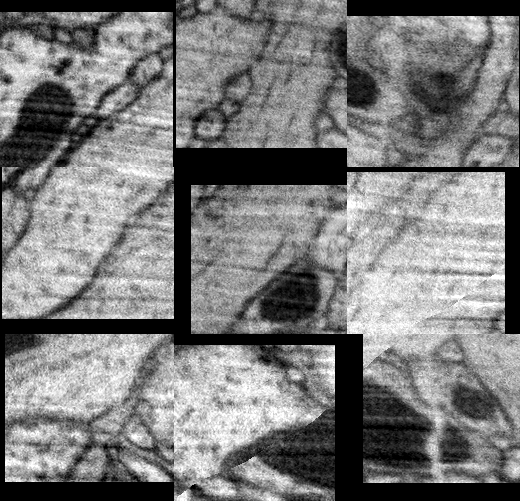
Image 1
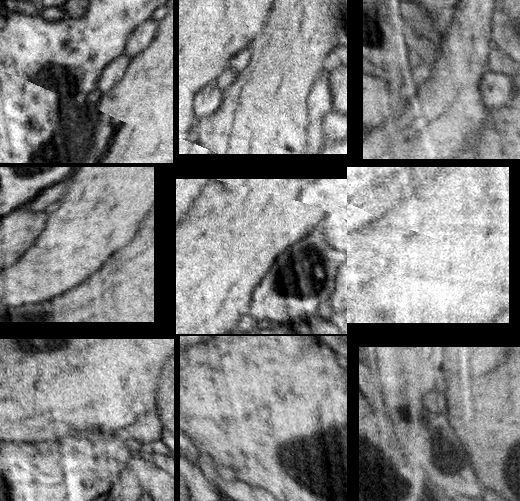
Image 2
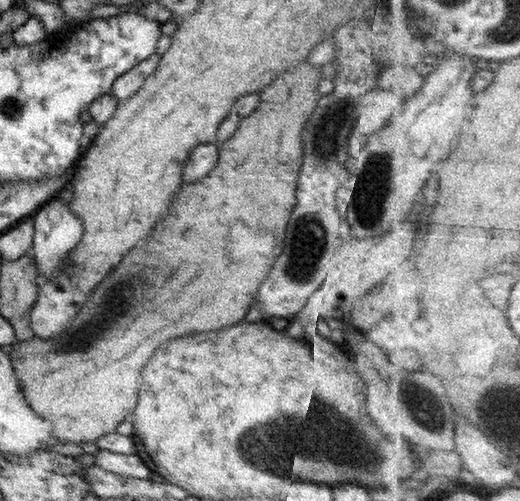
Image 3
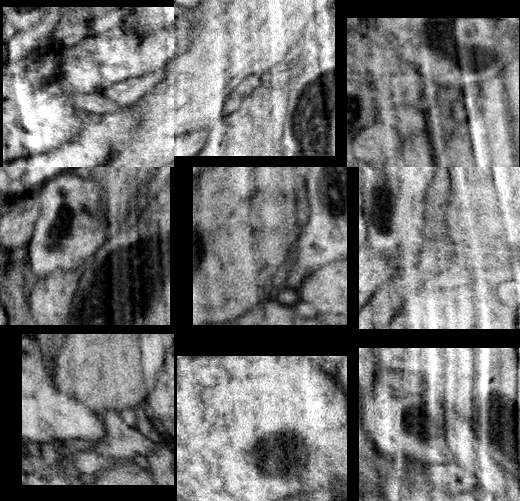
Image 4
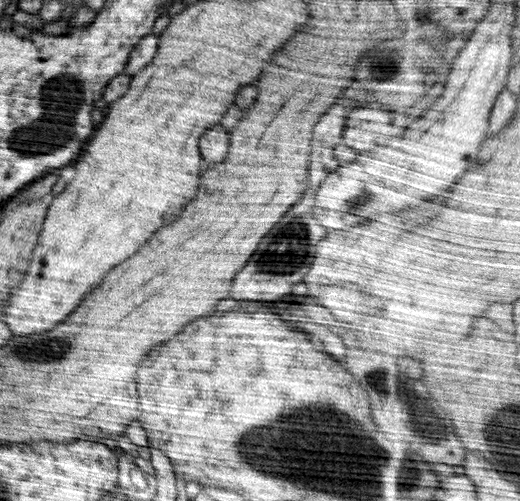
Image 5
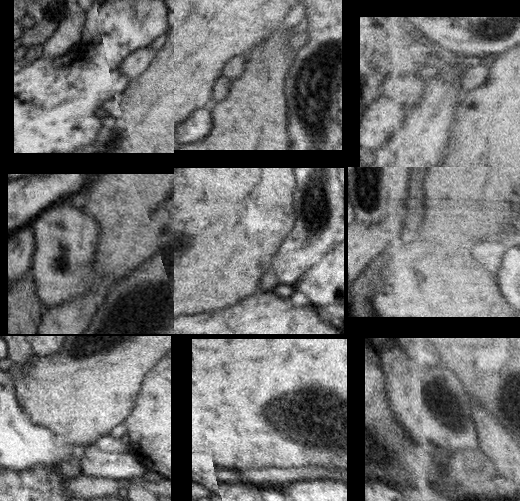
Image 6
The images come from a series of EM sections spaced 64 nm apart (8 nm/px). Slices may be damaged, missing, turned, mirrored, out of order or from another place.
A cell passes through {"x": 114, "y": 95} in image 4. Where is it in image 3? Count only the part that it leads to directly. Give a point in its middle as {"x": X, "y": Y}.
{"x": 127, "y": 86}

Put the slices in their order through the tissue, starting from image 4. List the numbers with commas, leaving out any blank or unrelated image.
4, 6, 3, 5, 2, 1

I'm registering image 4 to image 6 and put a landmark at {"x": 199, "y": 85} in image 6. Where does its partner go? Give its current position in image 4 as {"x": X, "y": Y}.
{"x": 210, "y": 98}

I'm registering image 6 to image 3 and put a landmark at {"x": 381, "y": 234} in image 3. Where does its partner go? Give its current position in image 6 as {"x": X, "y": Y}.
{"x": 378, "y": 213}

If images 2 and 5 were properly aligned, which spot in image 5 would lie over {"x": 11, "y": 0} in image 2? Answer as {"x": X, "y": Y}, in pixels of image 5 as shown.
{"x": 23, "y": 16}

